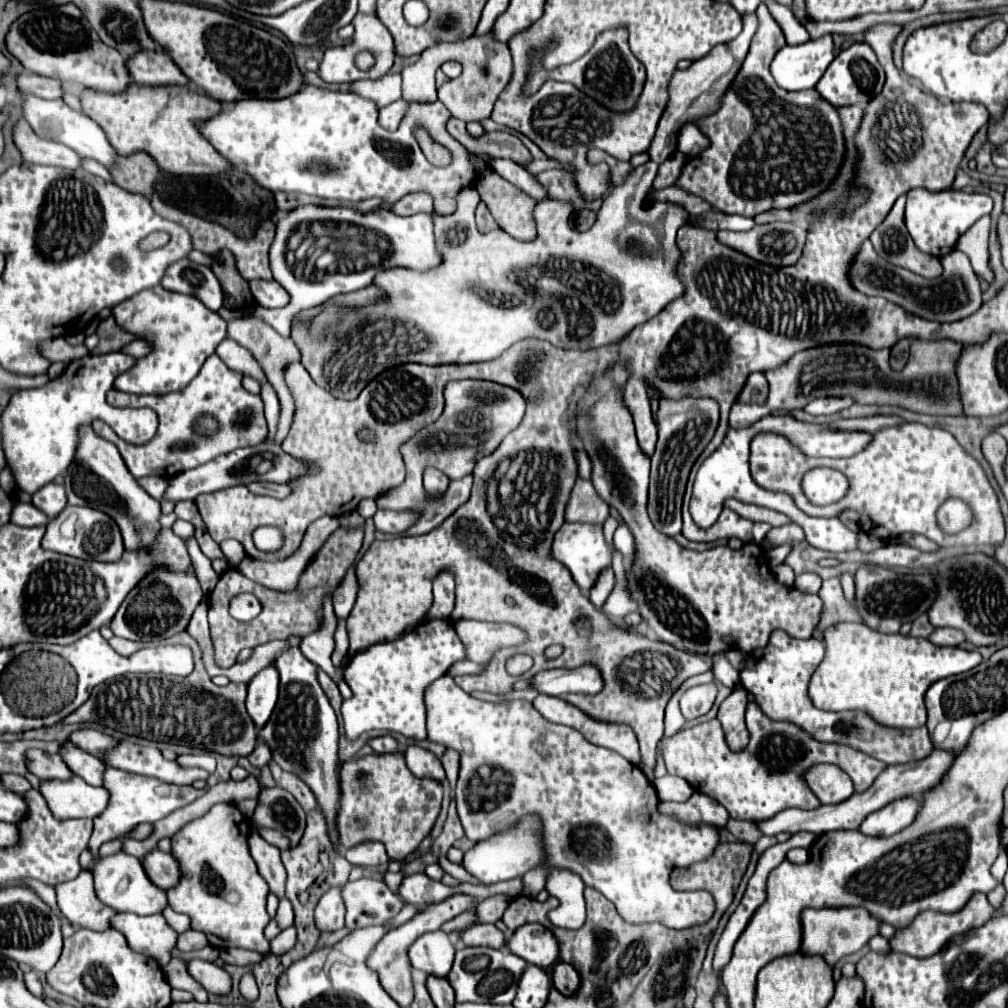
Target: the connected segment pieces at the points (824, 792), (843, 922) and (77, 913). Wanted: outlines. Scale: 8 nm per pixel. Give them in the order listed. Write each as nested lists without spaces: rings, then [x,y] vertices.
[[[815,764],[805,774],[803,780],[821,800],[821,804],[839,804],[853,794],[851,778],[833,764]]]
[[[807,908],[801,914],[801,924],[803,924],[801,952],[819,954],[825,958],[825,962],[829,966],[835,966],[837,960],[841,960],[847,954],[857,952],[859,948],[863,948],[869,942],[871,936],[879,934],[881,920],[875,920],[863,908],[821,908],[821,910]]]
[[[81,870],[75,880],[55,886],[57,906],[61,914],[81,928],[103,932],[111,928],[111,920],[119,914],[111,906],[105,906],[93,888],[91,870]]]

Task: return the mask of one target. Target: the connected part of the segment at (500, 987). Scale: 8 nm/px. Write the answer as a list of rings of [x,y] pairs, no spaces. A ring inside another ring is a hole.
[[[459,948],[455,952],[455,960],[451,972],[447,974],[447,980],[455,990],[457,1002],[489,1002],[503,1006],[513,1002],[525,966],[527,962],[523,958],[517,958],[505,948]]]

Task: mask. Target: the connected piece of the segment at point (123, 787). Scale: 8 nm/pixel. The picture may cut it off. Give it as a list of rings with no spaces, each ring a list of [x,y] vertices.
[[[111,766],[105,768],[103,788],[109,792],[109,804],[95,818],[95,830],[93,830],[91,840],[89,840],[89,852],[93,854],[93,860],[97,860],[99,846],[103,842],[109,842],[109,840],[125,836],[131,828],[135,828],[141,822],[153,824],[153,822],[169,816],[177,808],[191,804],[195,798],[201,796],[201,790],[197,790],[193,786],[175,786],[175,784],[161,782],[157,778],[125,774],[125,770],[117,770],[117,768],[111,768]]]

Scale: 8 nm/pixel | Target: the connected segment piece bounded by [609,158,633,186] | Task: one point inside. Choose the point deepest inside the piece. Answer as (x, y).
(619, 170)

